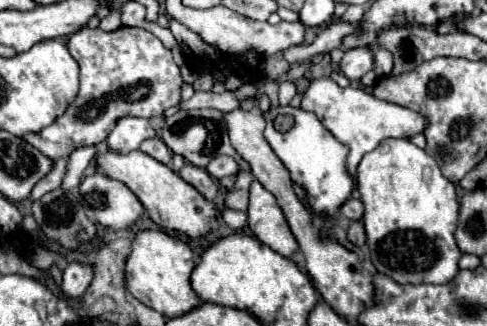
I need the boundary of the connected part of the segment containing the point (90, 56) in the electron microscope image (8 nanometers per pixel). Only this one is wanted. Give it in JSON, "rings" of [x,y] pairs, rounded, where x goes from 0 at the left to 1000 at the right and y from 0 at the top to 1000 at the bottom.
{"rings":[[[170,83],[158,101],[150,101],[138,126],[138,144],[150,169],[150,181],[162,193],[166,212],[166,273],[158,285],[158,304],[138,328],[138,340],[117,359],[101,390],[88,390],[80,408],[55,408],[47,426],[92,469],[105,488],[142,482],[146,463],[162,451],[199,445],[220,426],[220,414],[232,402],[236,377],[248,359],[322,359],[335,353],[339,334],[359,328],[372,310],[372,218],[363,193],[355,187],[351,156],[306,95],[285,83],[244,83],[240,95],[211,95],[211,89],[183,89]]]}

